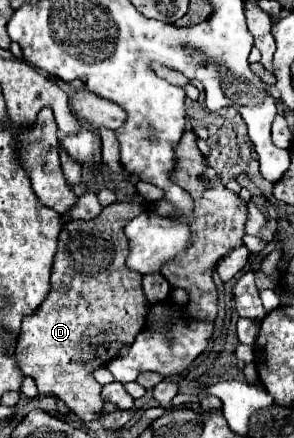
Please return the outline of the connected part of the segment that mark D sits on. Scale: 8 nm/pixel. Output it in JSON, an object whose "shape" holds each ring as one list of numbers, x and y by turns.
{"shape":[[138,193,134,197,126,197,104,207,102,215,92,221,66,221,60,233,58,251,52,267,52,291,42,301,38,311,22,321,22,333,16,345,16,359,24,375,32,377,38,385,40,393,50,393,64,401,82,421,98,419,102,413,104,401,100,399,100,383,92,377,92,371,110,363,118,357,118,351,126,345,134,343,134,337,146,325,148,299,142,291,142,275,134,273,126,267,126,257,130,251,128,237,124,235,124,227,136,215,146,211,146,201]]}

